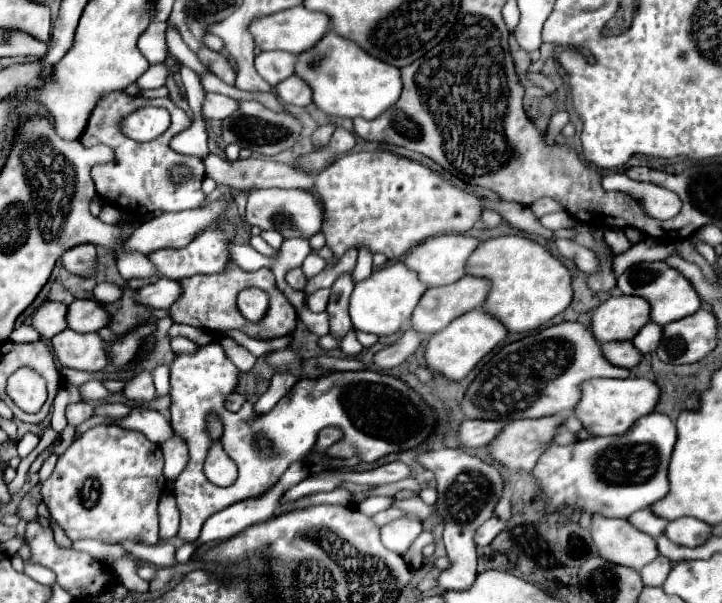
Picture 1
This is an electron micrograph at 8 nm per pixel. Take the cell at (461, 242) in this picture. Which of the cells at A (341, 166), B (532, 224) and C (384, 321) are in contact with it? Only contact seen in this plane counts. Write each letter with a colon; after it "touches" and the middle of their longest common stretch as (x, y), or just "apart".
A: touches (434, 237)
B: apart
C: touches (415, 272)

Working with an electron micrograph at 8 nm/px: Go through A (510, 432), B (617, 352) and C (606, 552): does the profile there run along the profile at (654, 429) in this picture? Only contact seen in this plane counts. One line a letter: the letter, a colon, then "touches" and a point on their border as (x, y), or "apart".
A: touches (540, 455)
B: apart
C: touches (609, 517)

